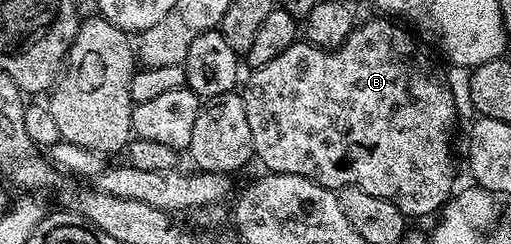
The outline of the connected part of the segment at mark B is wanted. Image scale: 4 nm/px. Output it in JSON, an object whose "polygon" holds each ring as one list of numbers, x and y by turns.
{"polygon":[[375,16,369,22,355,25,348,40,344,40,344,44,340,44,335,50,322,50,318,46,312,45,311,42,299,40,288,48,284,48,284,52,280,52,280,56,276,56,276,60,257,67,251,73,254,75,246,82,246,90,241,91,244,108,248,112,248,128,252,128,252,144,257,161,262,161,266,165,267,171,276,174,304,176,335,192,341,190,343,186,359,186,364,188,364,192,372,192,372,196,380,196,384,200,396,204,396,208,400,208,400,212,411,219,418,218,421,214,432,212,434,214,440,211,455,189,454,150,450,147,450,141,454,138,454,122,457,123,459,117,456,112,456,104,452,100,452,88,448,84,443,67,438,67,425,54,427,51,419,45,415,35,409,29,406,31,401,28,406,29,389,17]]}

